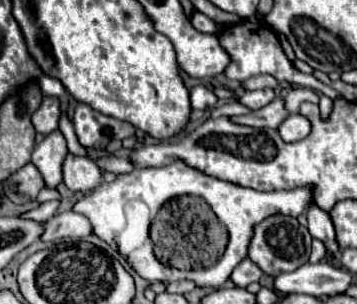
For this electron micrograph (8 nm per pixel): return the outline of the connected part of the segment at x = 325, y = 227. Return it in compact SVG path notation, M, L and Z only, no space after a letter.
M310 203L308 211L306 211L306 219L308 219L310 235L324 241L328 247L328 253L336 253L338 243L334 241L334 225L330 221L330 215L326 211L322 211L320 207L314 207L314 203Z

